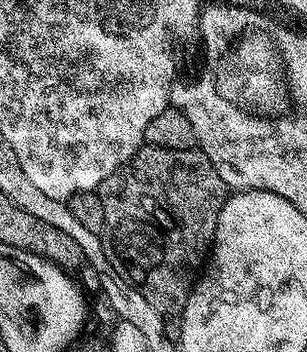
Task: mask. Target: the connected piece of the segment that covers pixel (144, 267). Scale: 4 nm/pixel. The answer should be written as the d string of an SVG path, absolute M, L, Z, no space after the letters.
M143 146L122 168L117 168L101 183L99 195L105 211L107 255L113 271L130 288L139 290L151 306L166 318L180 317L193 285L213 247L213 235L219 222L219 210L227 199L223 178L201 153L200 148L167 150Z

